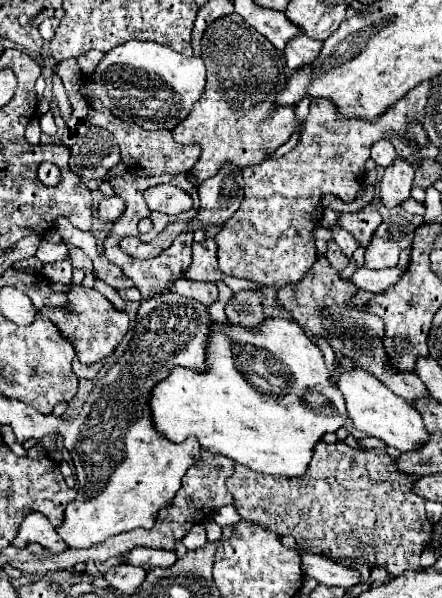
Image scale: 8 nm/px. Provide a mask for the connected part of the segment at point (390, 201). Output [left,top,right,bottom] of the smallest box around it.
[380,158,414,208]

